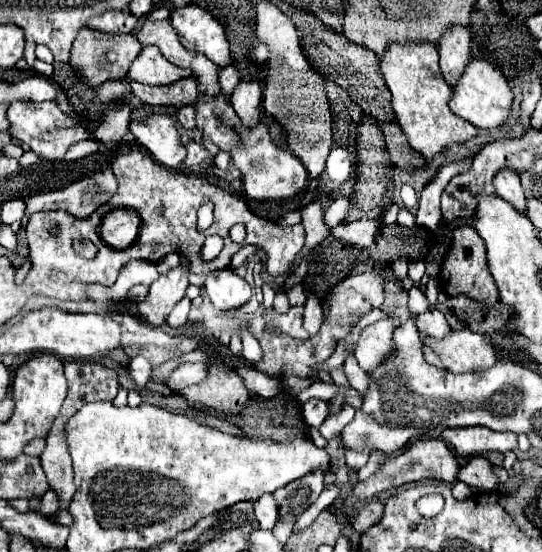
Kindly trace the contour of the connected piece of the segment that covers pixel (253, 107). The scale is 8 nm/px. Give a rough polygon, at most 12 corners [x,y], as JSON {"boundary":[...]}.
{"boundary":[[240,80],[230,102],[246,126],[260,120],[262,90]]}

